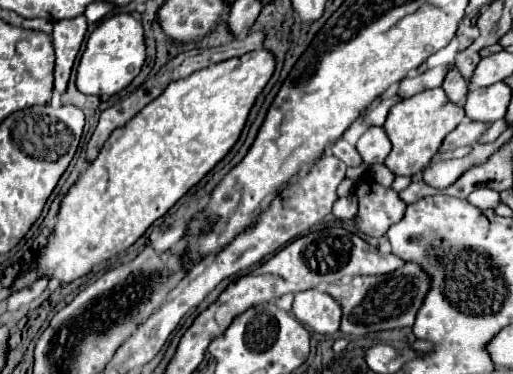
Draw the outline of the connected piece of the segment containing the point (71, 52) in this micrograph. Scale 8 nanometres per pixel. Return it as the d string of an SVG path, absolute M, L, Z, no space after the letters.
M77 16L71 20L59 20L53 24L51 38L53 38L55 52L54 89L59 94L67 90L71 68L75 64L85 32L87 32L85 16Z

